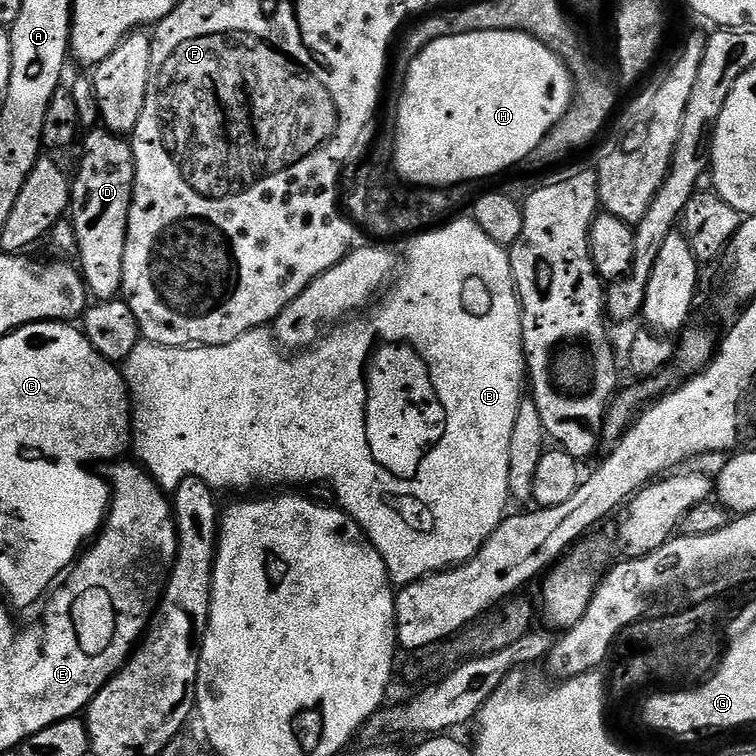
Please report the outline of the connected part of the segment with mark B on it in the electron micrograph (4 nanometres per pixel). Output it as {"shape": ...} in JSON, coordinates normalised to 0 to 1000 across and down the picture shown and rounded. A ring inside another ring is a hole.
{"shape":[[[623,288],[602,291],[603,290],[599,290],[597,294],[589,295],[586,299],[562,304],[538,319],[540,351],[536,352],[534,361],[532,361],[533,354],[528,361],[528,365],[530,364],[529,372],[526,372],[526,365],[522,374],[517,377],[516,385],[512,388],[512,392],[515,390],[513,398],[509,399],[508,407],[500,409],[497,418],[489,419],[488,423],[471,421],[464,426],[456,427],[454,430],[454,434],[456,433],[455,446],[452,446],[451,450],[425,448],[417,458],[398,464],[396,468],[382,470],[386,471],[382,476],[374,471],[377,467],[373,464],[372,456],[366,455],[364,443],[361,443],[353,433],[331,437],[325,442],[310,447],[310,452],[304,452],[299,458],[226,460],[225,458],[197,455],[194,452],[180,455],[168,476],[163,478],[161,491],[164,493],[164,503],[169,508],[169,522],[175,536],[175,581],[172,587],[177,598],[180,593],[181,604],[179,603],[179,607],[183,610],[185,618],[194,622],[197,627],[205,632],[208,643],[217,647],[218,652],[222,653],[231,651],[233,644],[241,638],[241,632],[246,632],[247,630],[267,632],[282,648],[291,653],[295,653],[295,651],[328,651],[332,646],[339,644],[360,646],[364,640],[418,640],[422,635],[430,635],[431,639],[439,640],[439,651],[444,655],[446,661],[443,661],[443,665],[466,684],[466,689],[487,708],[488,717],[497,724],[500,733],[505,733],[505,738],[511,743],[513,763],[519,766],[520,774],[524,775],[546,772],[549,767],[557,767],[558,763],[566,762],[571,757],[585,757],[590,751],[602,751],[603,747],[614,746],[622,738],[627,738],[627,733],[632,728],[638,728],[638,722],[646,716],[648,706],[653,706],[653,701],[663,693],[669,679],[673,676],[675,574],[680,574],[680,553],[685,553],[688,530],[696,519],[696,483],[693,480],[693,448],[690,447],[688,393],[683,390],[683,374],[677,366],[677,353],[675,352],[675,341],[672,340],[673,329],[665,323],[653,320],[653,315],[648,315],[648,310],[639,307],[639,304],[630,298],[628,291]]]}

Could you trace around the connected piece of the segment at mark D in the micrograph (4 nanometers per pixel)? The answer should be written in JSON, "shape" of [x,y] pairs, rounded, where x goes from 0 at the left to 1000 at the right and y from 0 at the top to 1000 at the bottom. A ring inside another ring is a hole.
{"shape":[[[132,167],[118,173],[106,206],[106,224],[95,238],[93,295],[101,311],[103,353],[123,398],[152,397],[161,386],[161,341],[167,336],[169,284],[180,216],[173,189],[163,179]]]}

